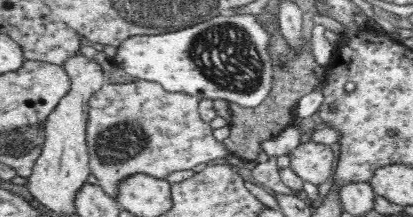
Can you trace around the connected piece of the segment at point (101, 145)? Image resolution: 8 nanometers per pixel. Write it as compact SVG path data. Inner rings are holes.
M142 79L118 84L105 82L89 100L87 145L91 172L99 185L116 200L118 182L134 172L145 172L154 178L165 179L166 175L176 170L190 170L198 164L231 155L223 141L214 138L212 130L210 123L203 121L199 115L199 98L196 96L168 92L161 84Z

